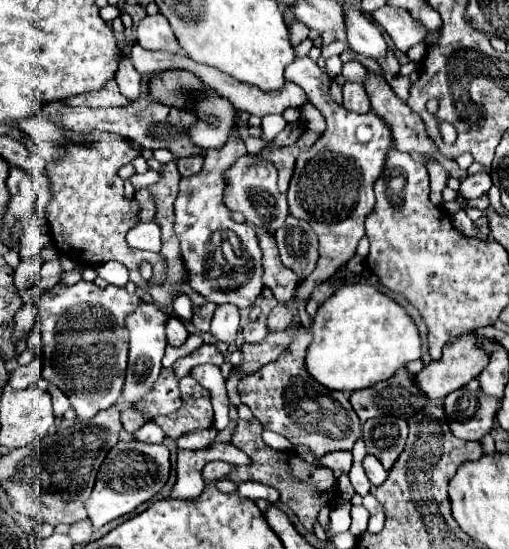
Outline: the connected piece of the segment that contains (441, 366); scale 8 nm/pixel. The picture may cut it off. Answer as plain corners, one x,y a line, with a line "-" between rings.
469,331
465,335
459,335
455,339
451,339
445,349
443,349
443,357
439,361
431,361
421,373
415,375
417,385
431,397
431,399
443,399
449,393
465,387
471,379
477,379
481,375
481,371
487,367
489,363
489,353
479,345
481,335
477,335
477,331

